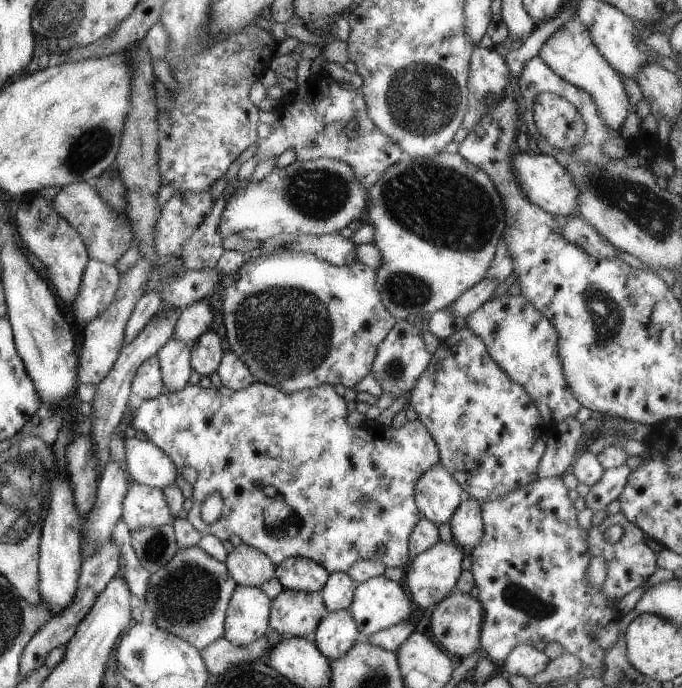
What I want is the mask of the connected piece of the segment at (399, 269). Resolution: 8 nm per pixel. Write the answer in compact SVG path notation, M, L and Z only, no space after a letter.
M447 150L440 151L431 157L412 157L404 155L398 159L392 166L389 166L378 181L367 189L369 194L369 204L367 213L364 215L364 221L374 227L373 242L376 248L381 252L381 265L374 269L377 276L378 290L381 294L382 304L390 314L394 315L396 320L414 320L417 321L420 316L445 309L451 302L472 288L477 282L485 278L487 268L494 258L499 240L505 229L505 208L497 191L495 184L481 168L474 166L458 153L450 153Z

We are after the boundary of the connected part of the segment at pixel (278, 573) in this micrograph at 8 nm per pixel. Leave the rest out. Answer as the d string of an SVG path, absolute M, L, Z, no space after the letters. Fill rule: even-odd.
M292 557L275 565L275 577L283 588L297 591L321 591L330 573L317 562L306 557Z

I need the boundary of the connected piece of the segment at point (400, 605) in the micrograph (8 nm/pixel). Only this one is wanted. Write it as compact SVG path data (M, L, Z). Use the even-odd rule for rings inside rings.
M385 574L359 583L354 591L352 604L348 609L358 623L361 639L365 639L371 634L387 629L399 622L406 621L415 614L415 608L407 590L402 587L402 584L386 578Z

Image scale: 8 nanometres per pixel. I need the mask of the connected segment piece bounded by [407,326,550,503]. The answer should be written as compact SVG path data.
M466 326L459 331L454 332L448 338L441 339L439 346L434 354L431 354L430 362L426 367L426 370L417 378L410 395L407 396L408 405L412 405L412 408L418 414L417 419L426 426L430 431L434 442L437 444L439 455L441 458L441 465L446 468L448 472L454 477L454 480L458 481L458 484L462 487L465 496L478 499L480 503L485 503L487 500L495 499L499 496L507 495L514 489L525 487L529 482L536 480L539 476L538 463L542 458L542 453L546 450L548 433L550 425L546 423L543 416L540 414L535 402L531 399L531 396L527 394L526 389L518 383L515 383L510 376L506 374L495 363L495 360L488 354L488 349L484 344L484 341L474 332L471 328Z

